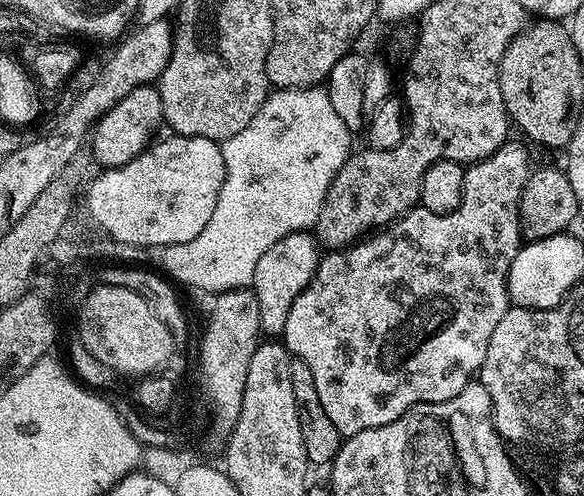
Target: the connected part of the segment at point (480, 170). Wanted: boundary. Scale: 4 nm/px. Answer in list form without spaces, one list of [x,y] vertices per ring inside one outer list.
[[[507,140],[492,156],[471,162],[465,167],[464,192],[460,200],[460,208],[456,212],[437,214],[421,208],[409,210],[389,226],[381,227],[369,236],[345,246],[343,250],[331,250],[323,253],[318,260],[318,267],[304,292],[296,298],[296,304],[288,312],[288,321],[284,324],[281,341],[294,358],[304,360],[312,371],[312,381],[316,384],[316,393],[320,395],[328,420],[336,424],[342,435],[349,436],[356,432],[364,432],[368,428],[380,428],[384,424],[392,424],[408,408],[421,402],[443,402],[452,400],[481,371],[484,356],[488,352],[488,340],[492,340],[492,332],[496,324],[500,324],[504,312],[512,305],[508,292],[508,272],[512,268],[512,260],[516,260],[516,252],[524,244],[518,201],[522,195],[524,184],[531,176],[530,154],[515,140]]]

